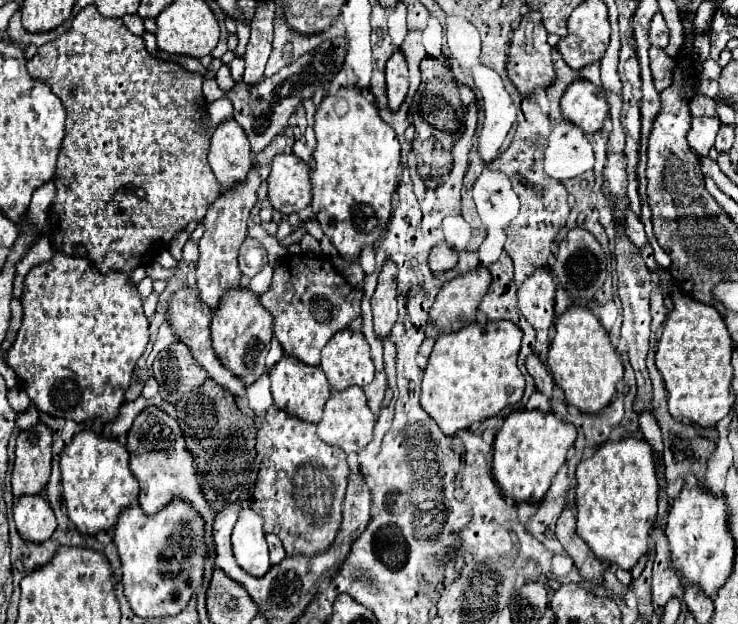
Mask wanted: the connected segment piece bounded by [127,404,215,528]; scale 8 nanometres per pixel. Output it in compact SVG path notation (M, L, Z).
M147 406L133 422L129 434L127 434L127 450L131 454L131 472L139 480L141 492L139 492L139 506L147 514L155 514L167 500L173 496L183 496L185 500L191 500L195 508L201 512L201 516L209 522L209 528L213 528L215 522L215 510L211 508L211 502L207 500L203 488L199 486L199 472L195 456L185 446L185 436L177 424L175 418L171 418L167 412L163 412L157 406Z

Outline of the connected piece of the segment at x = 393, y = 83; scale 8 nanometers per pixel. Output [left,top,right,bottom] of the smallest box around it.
[387,52,409,110]

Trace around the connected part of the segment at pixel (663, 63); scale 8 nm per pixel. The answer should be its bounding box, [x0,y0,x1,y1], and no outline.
[649,48,675,92]

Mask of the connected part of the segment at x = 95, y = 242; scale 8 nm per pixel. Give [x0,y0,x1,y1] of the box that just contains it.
[27,6,221,274]

